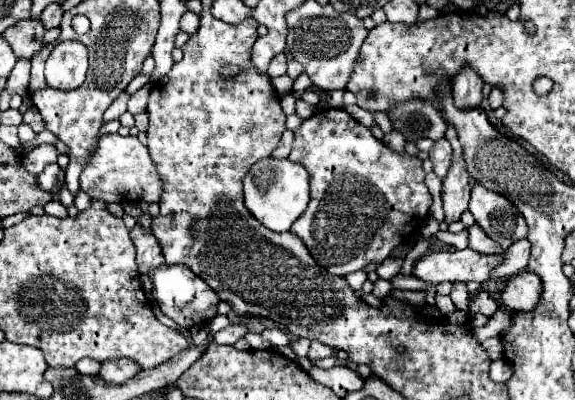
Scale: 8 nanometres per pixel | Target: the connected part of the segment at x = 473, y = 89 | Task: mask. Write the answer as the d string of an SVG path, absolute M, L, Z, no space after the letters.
M464 67L460 73L454 75L454 101L460 109L478 107L482 101L482 87L484 79L472 69Z

